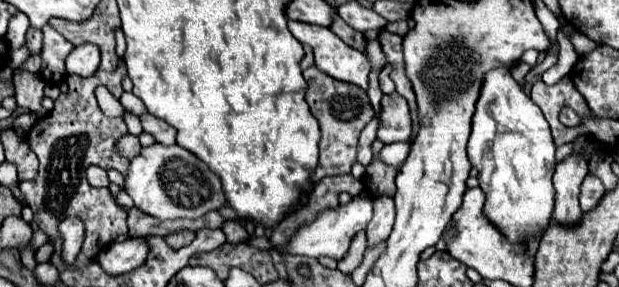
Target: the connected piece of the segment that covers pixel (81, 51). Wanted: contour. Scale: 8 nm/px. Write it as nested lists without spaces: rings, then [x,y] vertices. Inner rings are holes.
[[[79,45],[67,55],[65,67],[67,67],[69,75],[75,73],[75,75],[81,75],[81,77],[89,77],[97,71],[99,61],[101,61],[99,49],[95,45]]]

